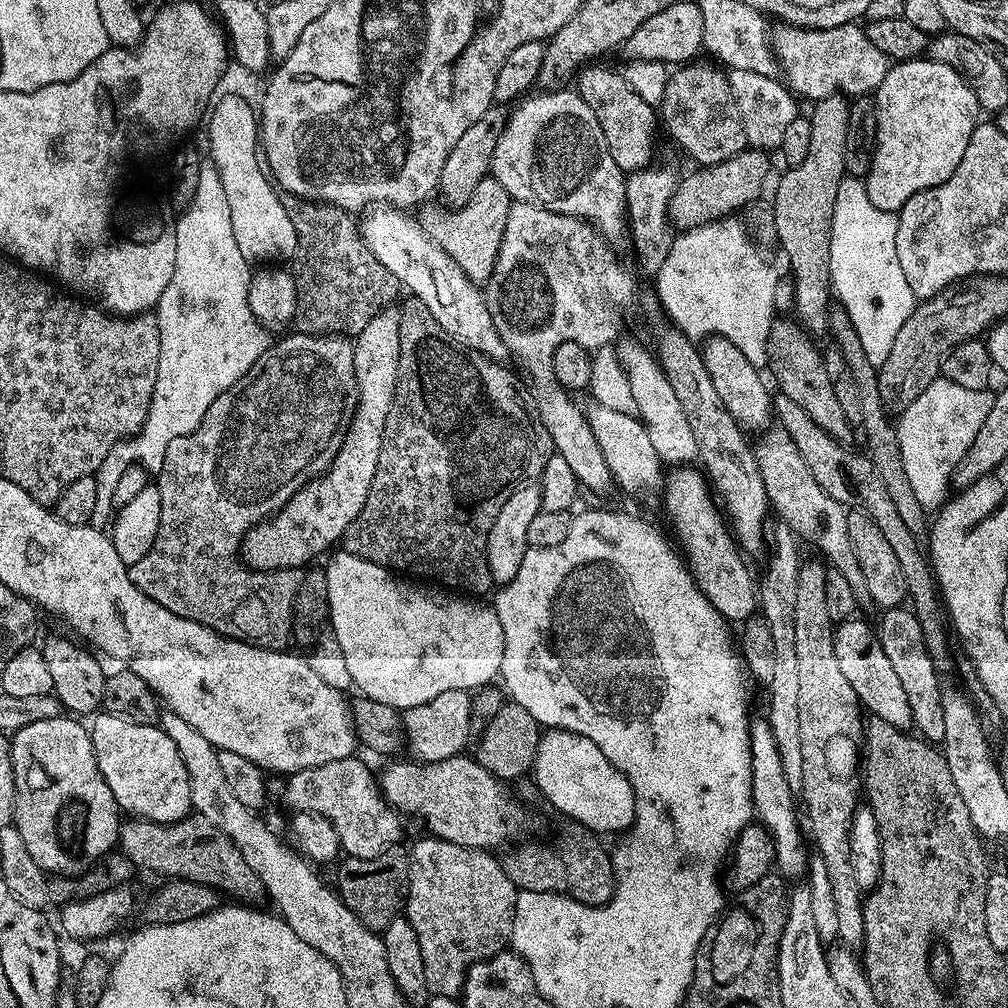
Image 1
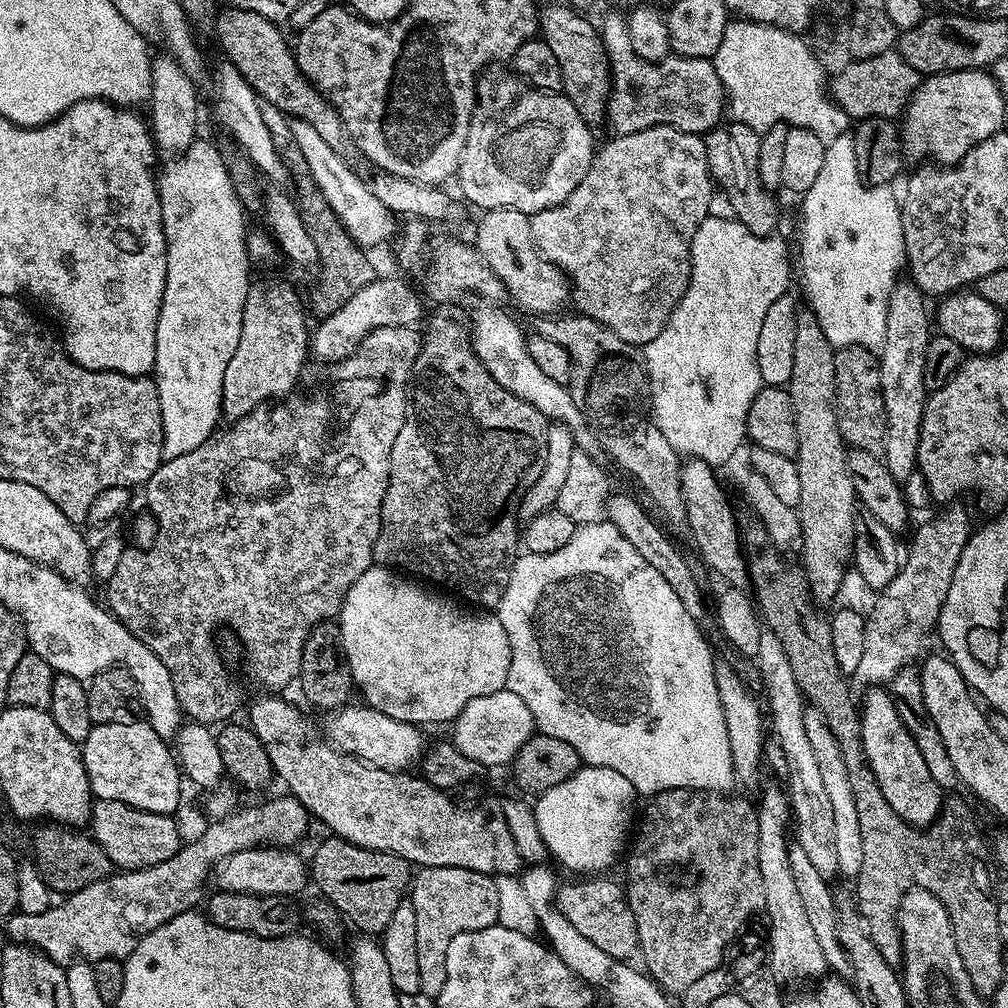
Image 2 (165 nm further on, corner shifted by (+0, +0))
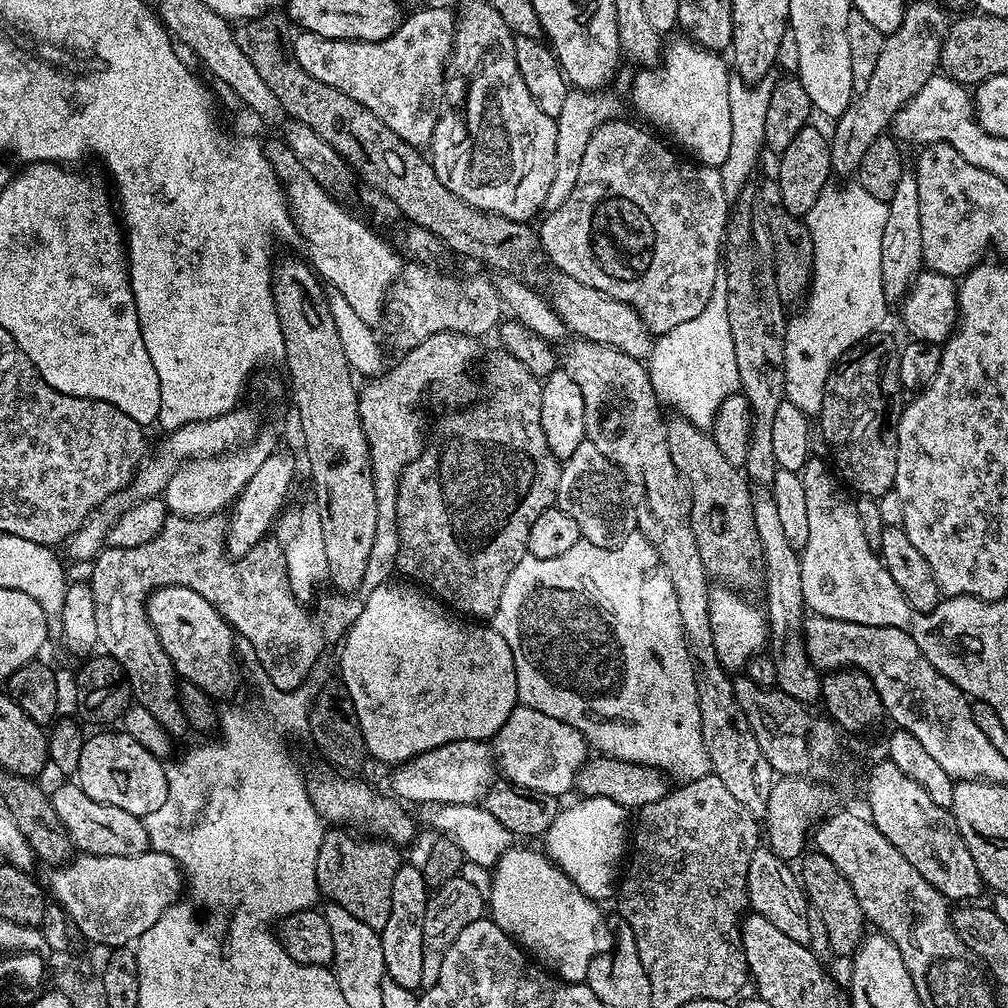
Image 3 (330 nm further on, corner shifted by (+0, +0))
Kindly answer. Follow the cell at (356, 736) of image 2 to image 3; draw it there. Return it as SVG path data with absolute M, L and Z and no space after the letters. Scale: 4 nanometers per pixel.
M455 740L446 746L426 750L421 756L404 761L393 772L396 773L392 776L391 791L409 805L480 804L498 780L491 747L483 740Z

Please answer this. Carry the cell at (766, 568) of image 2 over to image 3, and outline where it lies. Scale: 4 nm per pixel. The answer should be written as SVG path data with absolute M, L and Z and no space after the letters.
M676 414L676 415L673 415L672 418L673 418L673 420L669 419L666 424L667 425L666 442L670 446L670 458L674 458L674 466L676 467L676 469L678 469L680 471L680 475L688 489L690 503L692 505L692 509L690 510L690 522L692 523L692 529L694 530L694 538L698 542L698 554L702 554L702 566L708 571L708 575L709 575L709 577L711 577L711 579L713 581L719 582L721 585L727 586L741 594L752 594L752 593L748 593L748 592L754 591L755 588L757 588L757 590L763 589L763 587L764 587L764 555L762 554L762 542L758 542L758 530L754 530L754 510L752 509L752 502L754 499L753 485L750 483L747 475L745 475L745 473L743 471L741 471L741 469L739 467L737 467L737 465L732 464L730 462L730 458L726 458L726 454L722 454L722 450L718 450L718 442L714 442L714 438L712 437L712 435L709 434L707 431L705 431L705 429L703 427L692 424L691 421L685 420L684 417L681 415Z

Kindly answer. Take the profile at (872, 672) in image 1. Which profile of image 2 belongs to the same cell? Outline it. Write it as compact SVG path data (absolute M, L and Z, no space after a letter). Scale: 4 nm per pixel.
M872 690L868 696L868 709L865 707L860 722L860 737L864 753L868 759L870 770L878 782L878 790L882 790L882 798L890 802L890 808L907 824L925 829L935 824L936 817L942 811L946 796L930 778L930 770L922 758L922 750L918 750L918 742L906 730L902 718L892 701L892 693L888 690Z

